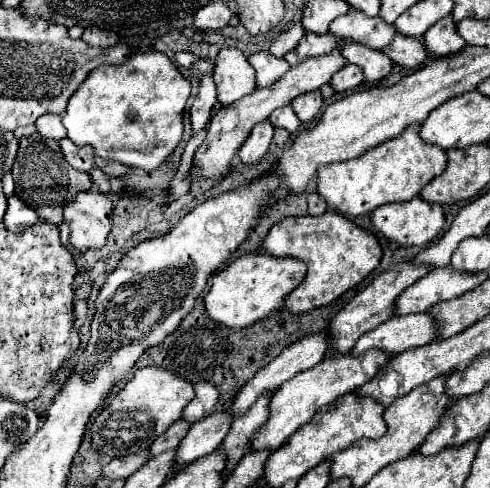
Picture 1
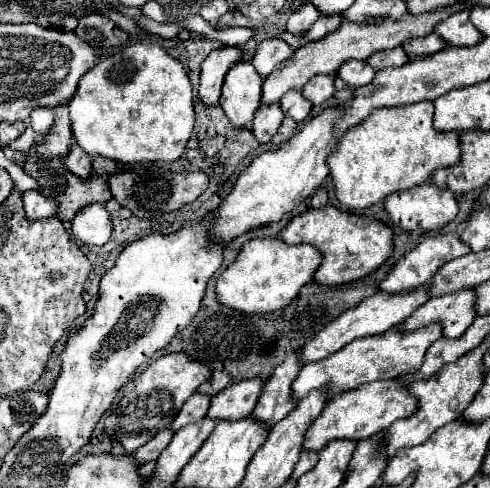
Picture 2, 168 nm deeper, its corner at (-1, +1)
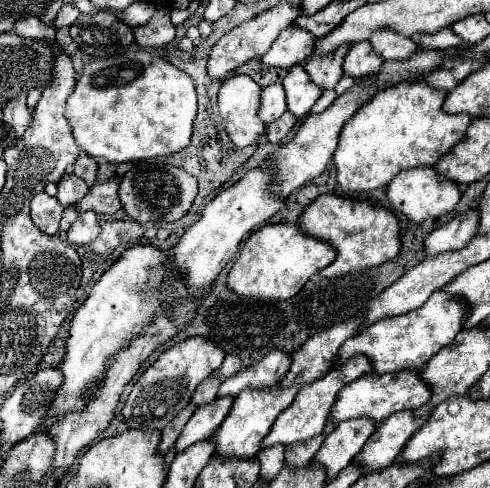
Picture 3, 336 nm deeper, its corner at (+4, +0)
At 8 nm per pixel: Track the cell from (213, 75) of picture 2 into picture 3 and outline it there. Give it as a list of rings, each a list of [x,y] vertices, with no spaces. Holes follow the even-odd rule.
[[[278,3],[276,7],[256,15],[254,19],[238,25],[236,29],[232,29],[230,33],[226,33],[210,51],[210,57],[208,57],[208,63],[206,63],[206,69],[208,69],[208,75],[214,77],[214,79],[226,79],[230,71],[236,71],[238,67],[242,67],[246,61],[254,59],[254,57],[262,57],[270,45],[274,43],[274,39],[278,37],[278,33],[282,29],[286,29],[296,17],[300,15],[300,9],[298,5],[292,5],[292,3]]]

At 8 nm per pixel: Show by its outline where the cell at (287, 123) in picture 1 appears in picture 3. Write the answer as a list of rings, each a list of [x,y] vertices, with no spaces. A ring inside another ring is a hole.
[[[294,65],[288,75],[284,77],[282,81],[284,85],[284,91],[286,91],[286,105],[288,105],[288,111],[292,115],[296,115],[296,119],[300,117],[306,117],[312,109],[312,105],[316,103],[316,99],[320,97],[322,89],[316,87],[308,75],[304,73],[304,67],[302,65]]]

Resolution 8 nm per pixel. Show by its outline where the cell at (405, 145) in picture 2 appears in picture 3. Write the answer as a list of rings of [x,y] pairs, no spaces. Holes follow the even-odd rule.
[[[400,83],[394,85],[370,99],[370,103],[362,105],[352,119],[344,125],[340,131],[340,141],[334,151],[334,163],[338,169],[338,185],[344,191],[360,193],[360,191],[372,191],[378,187],[388,185],[400,171],[414,169],[414,167],[434,167],[442,155],[446,155],[460,139],[464,139],[466,129],[470,125],[468,115],[448,115],[442,111],[446,95],[444,91],[436,91],[432,87],[426,87],[422,83]]]

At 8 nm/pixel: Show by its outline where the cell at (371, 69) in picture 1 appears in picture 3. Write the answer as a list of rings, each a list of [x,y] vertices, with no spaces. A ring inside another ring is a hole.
[[[376,31],[370,43],[384,61],[404,61],[412,53],[416,53],[416,45],[412,39],[392,35],[392,31]]]

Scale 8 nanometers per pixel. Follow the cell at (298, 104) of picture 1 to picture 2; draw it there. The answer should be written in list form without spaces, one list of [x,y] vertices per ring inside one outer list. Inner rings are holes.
[[[319,74],[319,76],[313,76],[313,78],[305,84],[305,88],[303,88],[305,98],[309,98],[315,106],[323,104],[323,102],[329,100],[329,98],[333,96],[333,92],[335,92],[333,80],[335,80],[333,74]]]

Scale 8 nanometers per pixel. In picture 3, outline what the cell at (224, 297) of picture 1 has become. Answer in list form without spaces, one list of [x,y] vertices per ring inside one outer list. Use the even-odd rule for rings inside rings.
[[[266,225],[252,233],[240,247],[240,255],[228,273],[226,287],[236,291],[236,295],[254,299],[290,299],[314,273],[328,267],[334,259],[336,251],[330,245],[304,235],[296,225]]]

